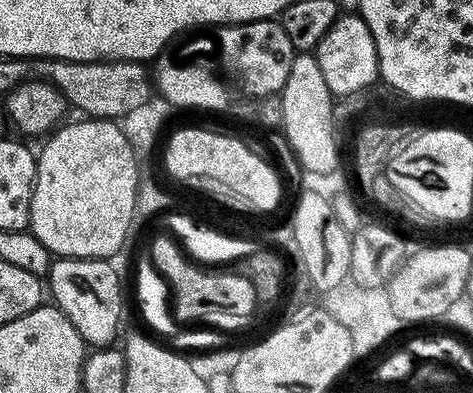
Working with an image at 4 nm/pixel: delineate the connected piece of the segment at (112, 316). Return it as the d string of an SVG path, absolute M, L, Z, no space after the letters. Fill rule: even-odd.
M56 258L52 261L52 266L48 270L46 277L46 288L54 299L55 307L59 308L70 322L74 322L74 330L84 339L88 346L108 346L113 343L116 336L116 327L120 324L120 299L124 292L120 289L120 276L116 273L116 268L104 258Z

